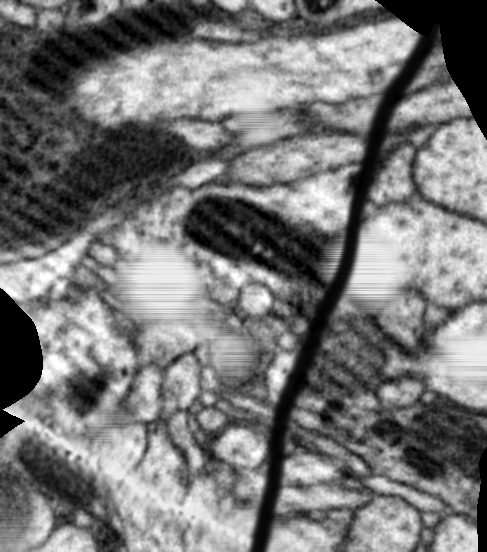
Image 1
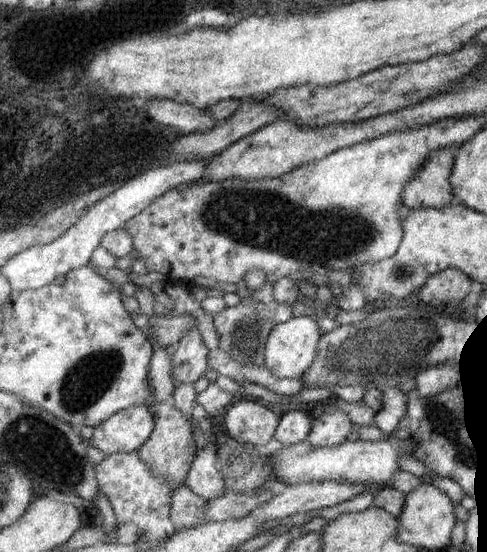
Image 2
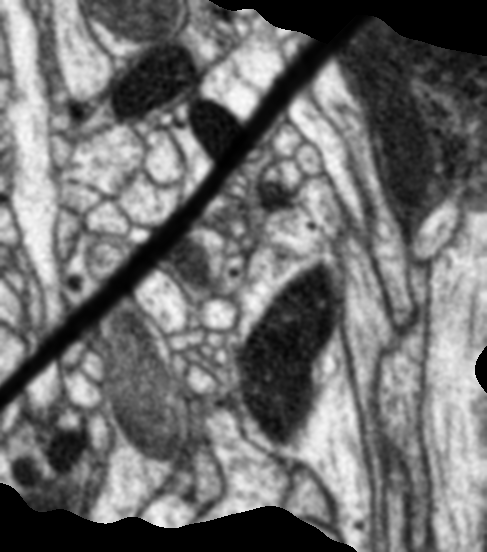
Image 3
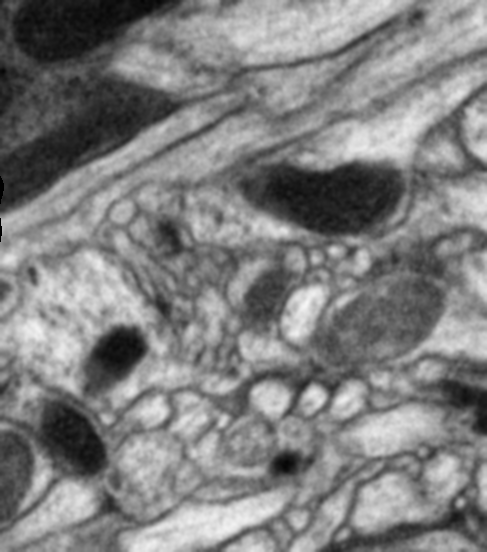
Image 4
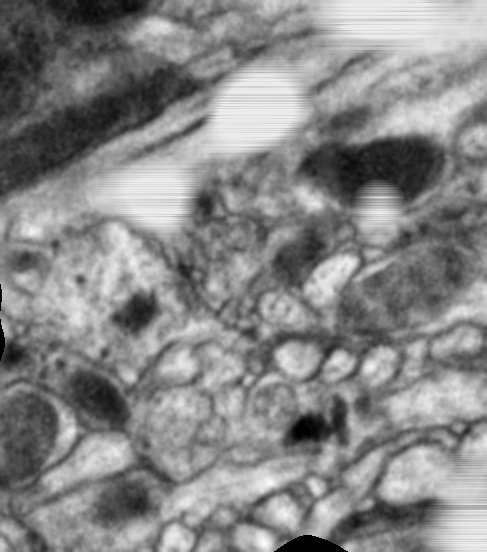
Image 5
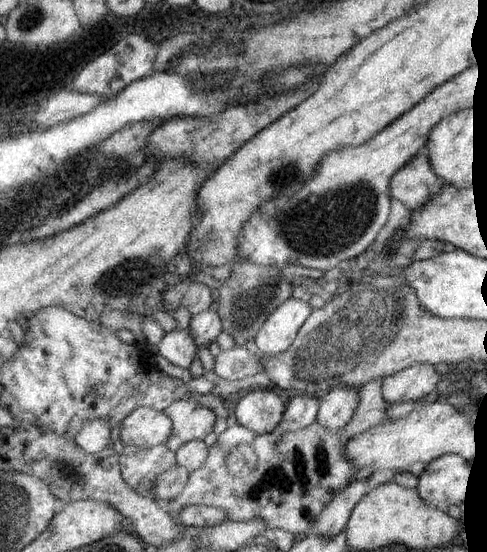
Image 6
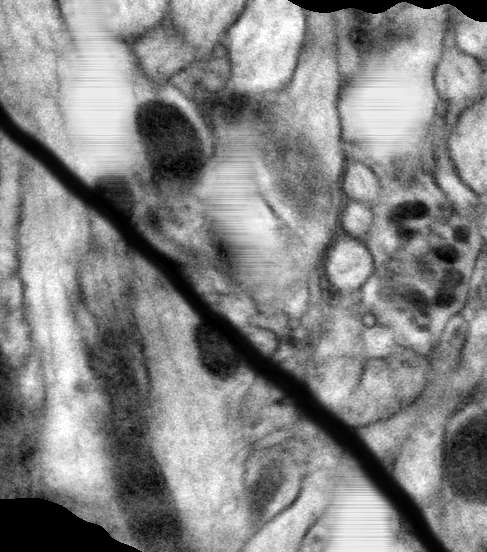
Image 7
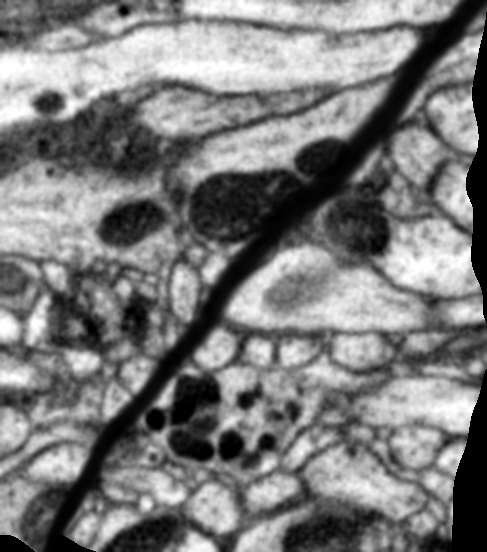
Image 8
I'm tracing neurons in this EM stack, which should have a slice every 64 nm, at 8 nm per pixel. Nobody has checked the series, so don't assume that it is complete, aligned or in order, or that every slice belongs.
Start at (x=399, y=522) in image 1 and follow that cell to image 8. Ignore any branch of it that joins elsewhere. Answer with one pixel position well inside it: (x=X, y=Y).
(x=416, y=448)

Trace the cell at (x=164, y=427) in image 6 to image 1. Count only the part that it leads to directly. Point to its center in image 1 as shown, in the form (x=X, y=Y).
(x=117, y=453)

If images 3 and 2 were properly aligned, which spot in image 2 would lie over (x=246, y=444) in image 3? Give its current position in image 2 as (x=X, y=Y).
(x=401, y=253)

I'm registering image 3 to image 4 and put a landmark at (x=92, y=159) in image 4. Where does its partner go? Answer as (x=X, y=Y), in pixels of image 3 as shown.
(x=372, y=143)

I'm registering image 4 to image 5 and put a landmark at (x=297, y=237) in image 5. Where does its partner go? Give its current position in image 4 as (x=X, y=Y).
(x=267, y=266)

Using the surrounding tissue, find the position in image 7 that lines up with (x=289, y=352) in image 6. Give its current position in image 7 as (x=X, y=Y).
(x=296, y=228)

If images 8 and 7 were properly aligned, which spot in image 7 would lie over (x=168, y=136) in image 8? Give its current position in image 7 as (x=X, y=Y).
(x=133, y=305)

